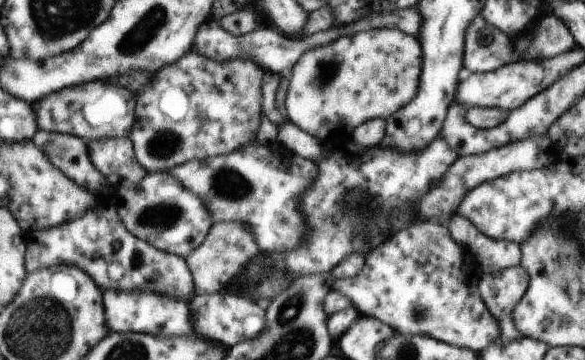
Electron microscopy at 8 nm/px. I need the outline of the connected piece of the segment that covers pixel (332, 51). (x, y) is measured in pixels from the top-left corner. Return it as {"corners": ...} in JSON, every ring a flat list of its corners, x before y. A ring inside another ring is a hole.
{"corners":[[373,28,354,36,342,36,332,44,312,48,300,56,300,60,288,72,290,84,283,112,300,130,308,132,317,140,325,141,335,135,348,138,360,124,372,118,386,120,406,106,418,90,420,72,422,48,418,40,398,28]]}

